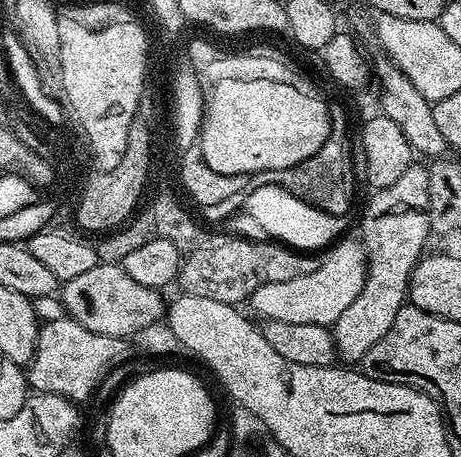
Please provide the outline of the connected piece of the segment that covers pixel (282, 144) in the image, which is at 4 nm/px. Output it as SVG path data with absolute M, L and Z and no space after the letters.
M227 80L227 84L215 88L211 112L203 112L197 141L205 162L209 162L217 174L251 176L265 170L285 170L311 159L329 138L331 118L328 105L322 95L316 100L307 100L307 96L299 96L299 92L291 92L291 88L279 88L279 84L239 84L239 80Z

